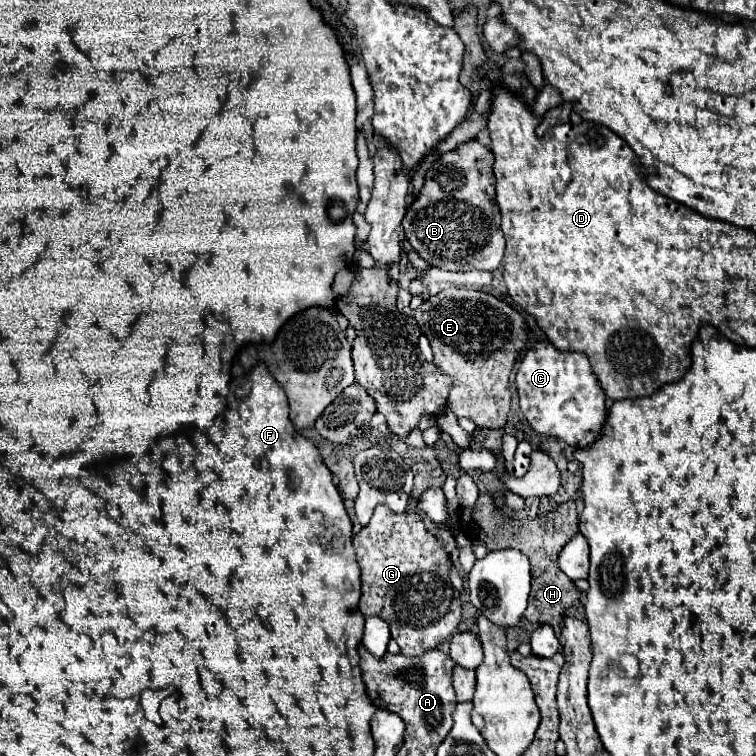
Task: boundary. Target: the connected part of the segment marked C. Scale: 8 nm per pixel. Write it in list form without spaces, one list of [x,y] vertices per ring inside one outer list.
[[[537,342],[525,352],[515,382],[521,412],[535,432],[543,436],[555,436],[577,448],[595,442],[607,416],[605,392],[597,386],[585,354],[561,352],[551,342]]]

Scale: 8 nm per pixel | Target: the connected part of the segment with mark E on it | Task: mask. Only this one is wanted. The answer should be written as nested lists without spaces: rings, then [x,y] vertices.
[[[457,286],[441,290],[417,310],[409,308],[409,292],[401,288],[397,308],[401,314],[417,320],[431,342],[433,364],[453,378],[447,406],[457,416],[473,420],[479,428],[501,430],[511,408],[509,376],[521,350],[529,346],[529,326],[523,314],[487,292]]]

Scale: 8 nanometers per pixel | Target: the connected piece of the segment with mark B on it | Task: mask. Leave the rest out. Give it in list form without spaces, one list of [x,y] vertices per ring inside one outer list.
[[[469,140],[457,150],[443,154],[427,172],[421,196],[409,206],[403,228],[413,250],[429,264],[449,272],[487,270],[493,272],[503,262],[505,238],[499,228],[501,214],[495,202],[493,152]]]

